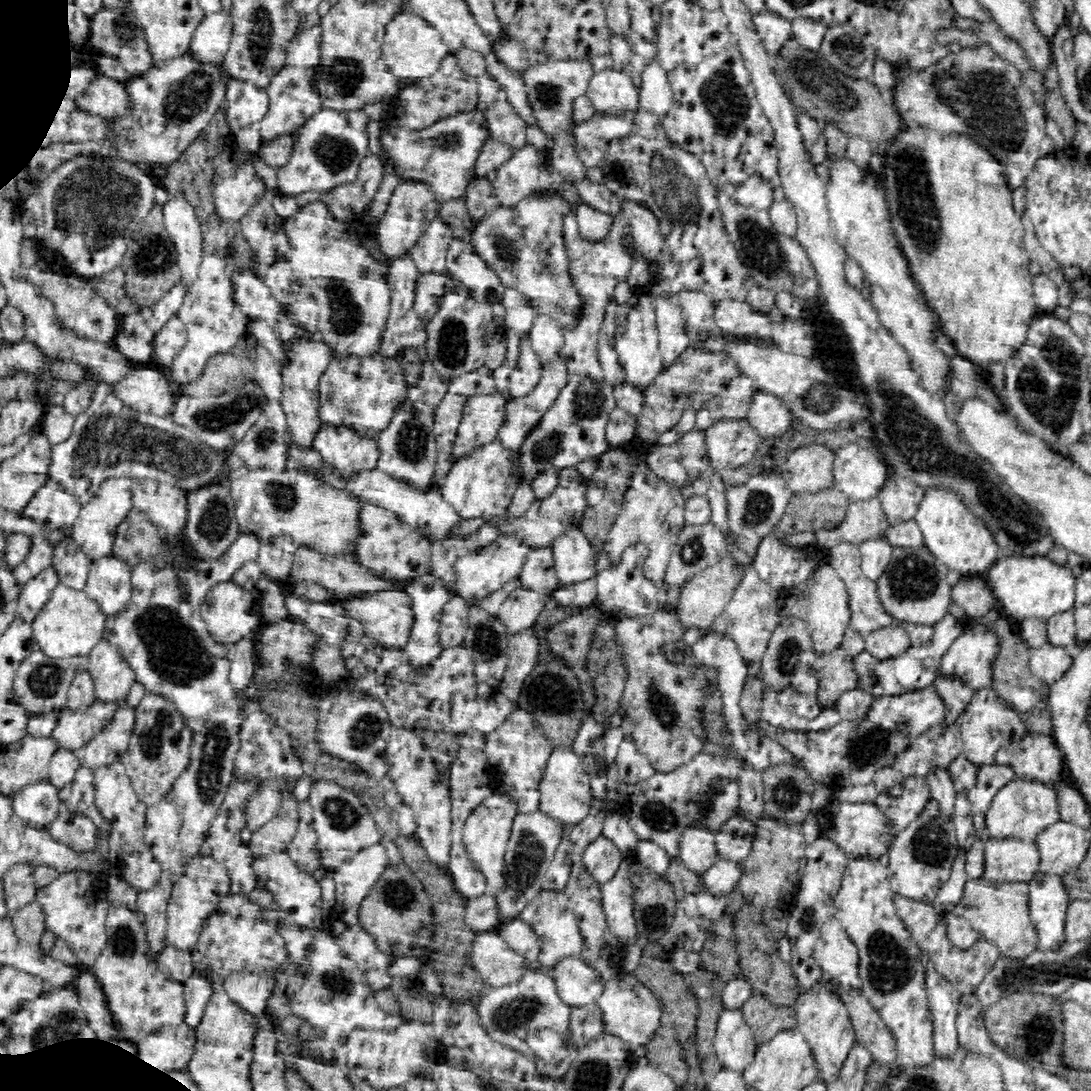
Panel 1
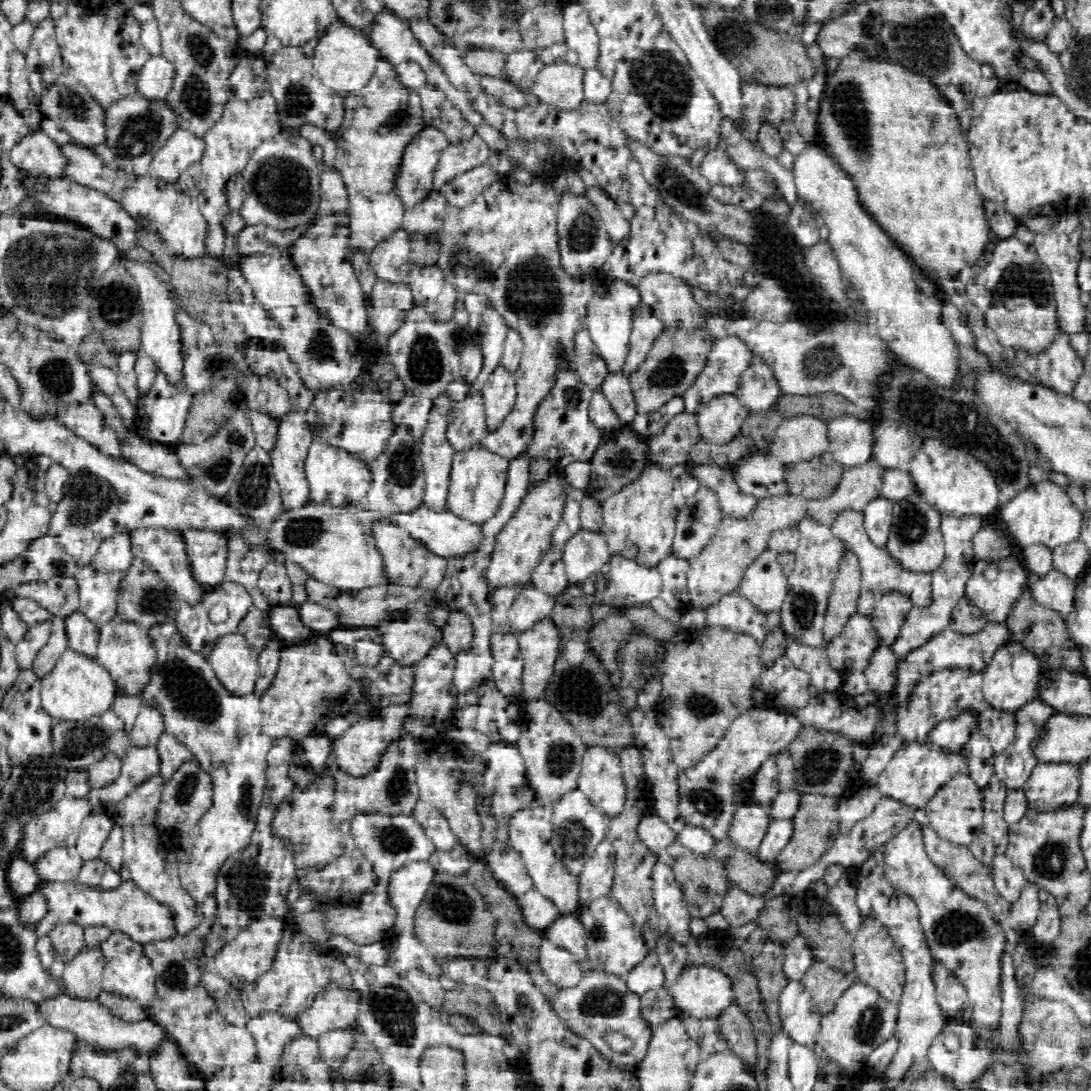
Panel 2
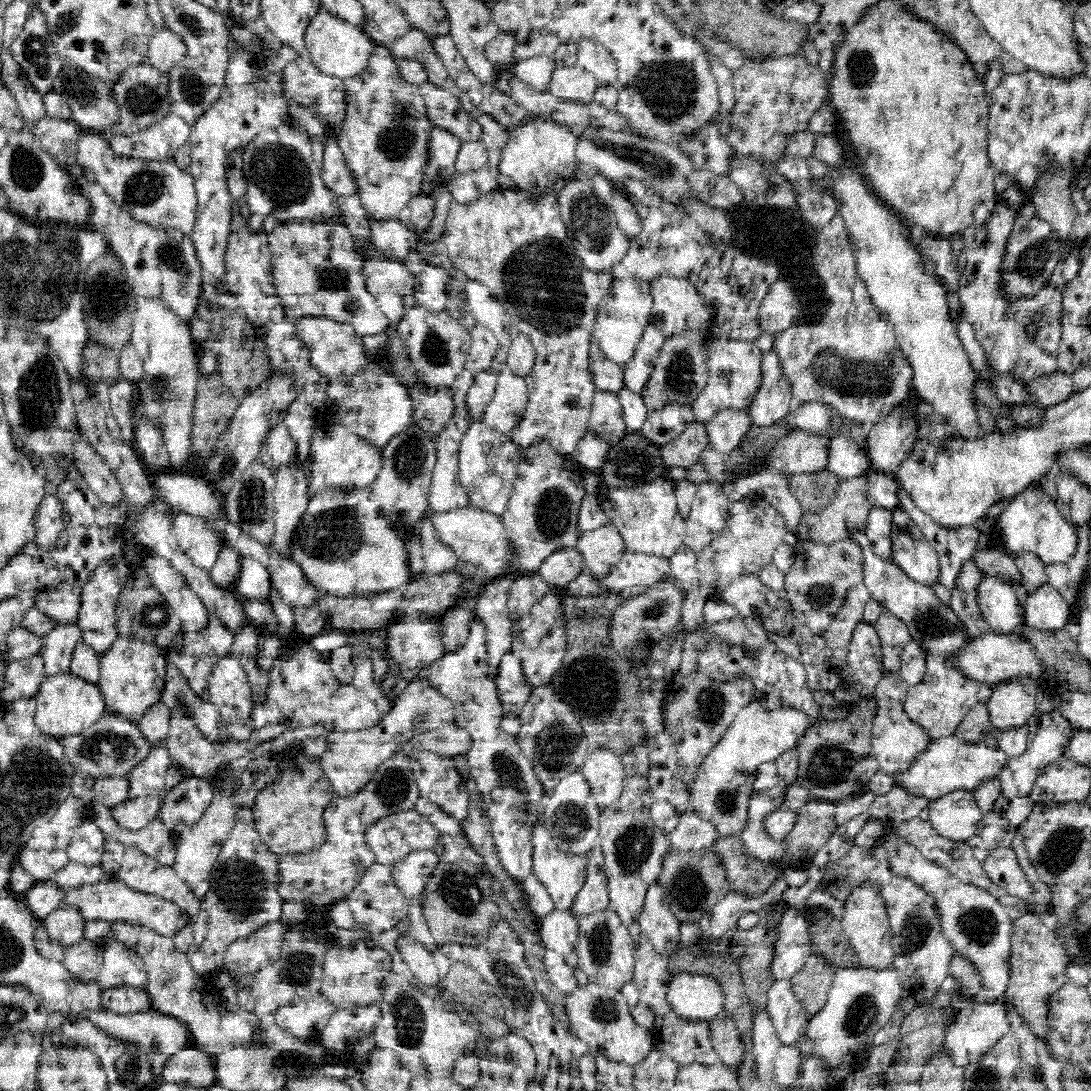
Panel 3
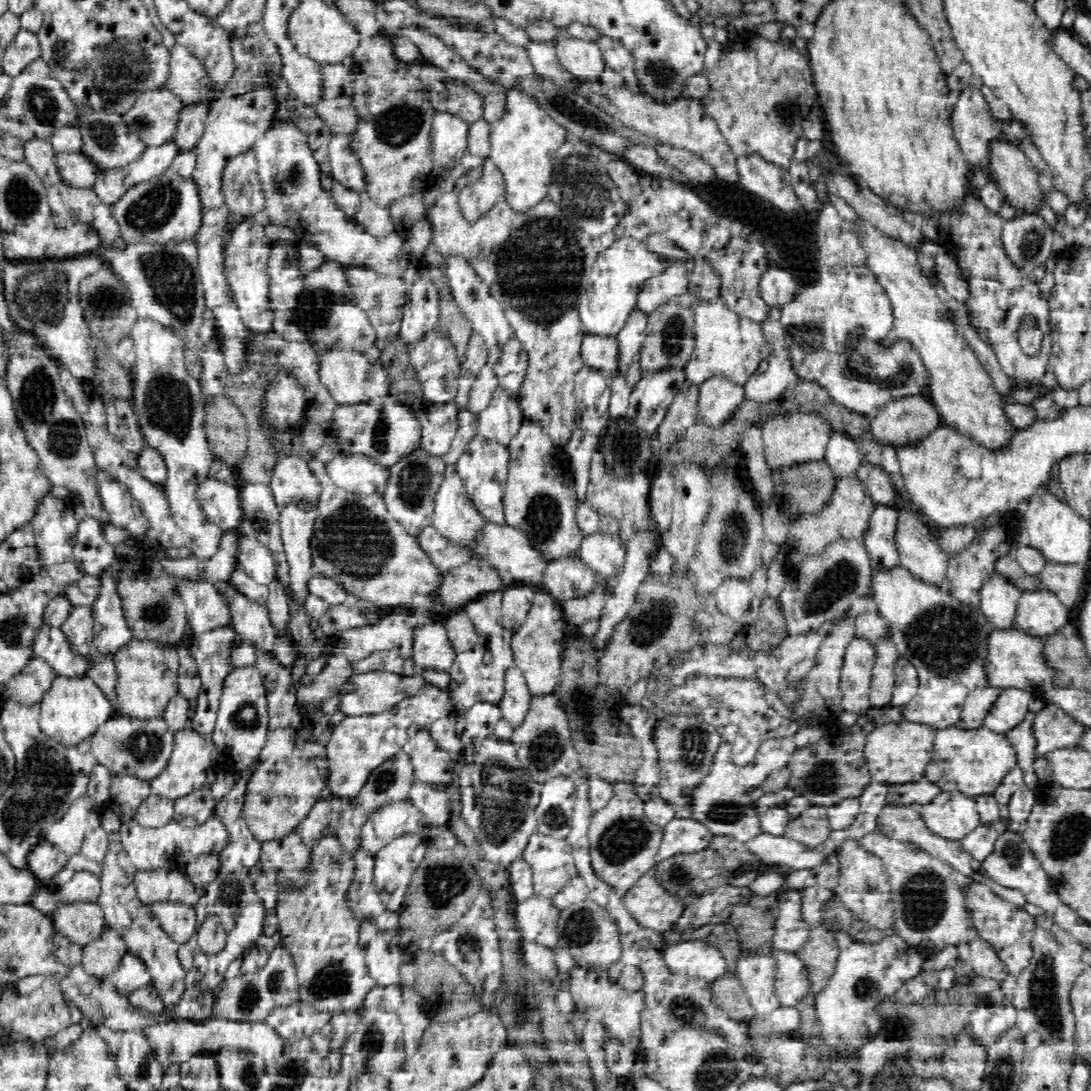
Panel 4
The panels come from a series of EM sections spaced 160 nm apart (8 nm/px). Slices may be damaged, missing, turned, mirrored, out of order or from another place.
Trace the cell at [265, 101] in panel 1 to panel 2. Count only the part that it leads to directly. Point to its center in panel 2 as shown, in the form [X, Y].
[184, 149]

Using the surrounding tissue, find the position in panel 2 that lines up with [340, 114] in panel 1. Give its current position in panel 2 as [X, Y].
[285, 145]

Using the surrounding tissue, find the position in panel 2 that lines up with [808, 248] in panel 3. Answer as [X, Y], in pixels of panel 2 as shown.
[800, 248]

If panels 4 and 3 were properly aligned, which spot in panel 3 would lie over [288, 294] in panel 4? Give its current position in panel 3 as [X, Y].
[289, 279]

